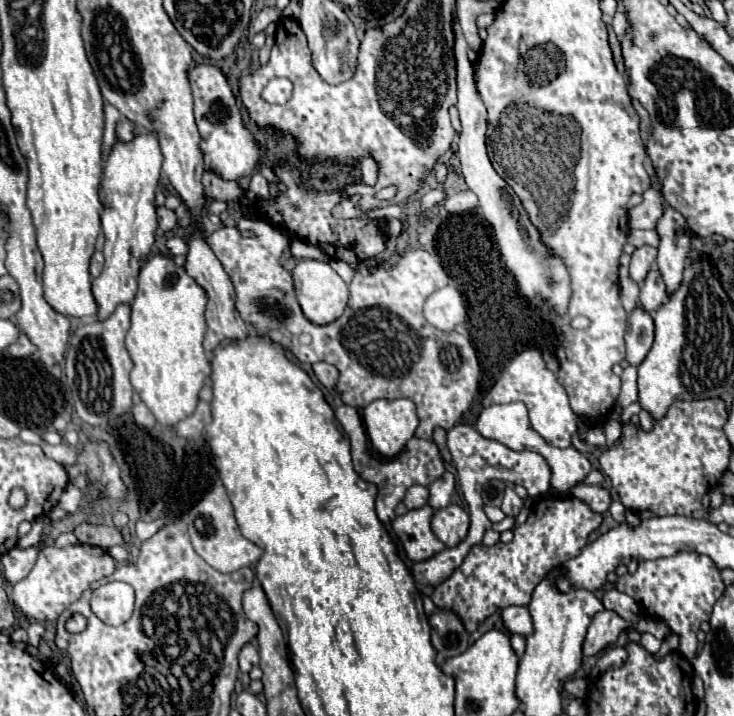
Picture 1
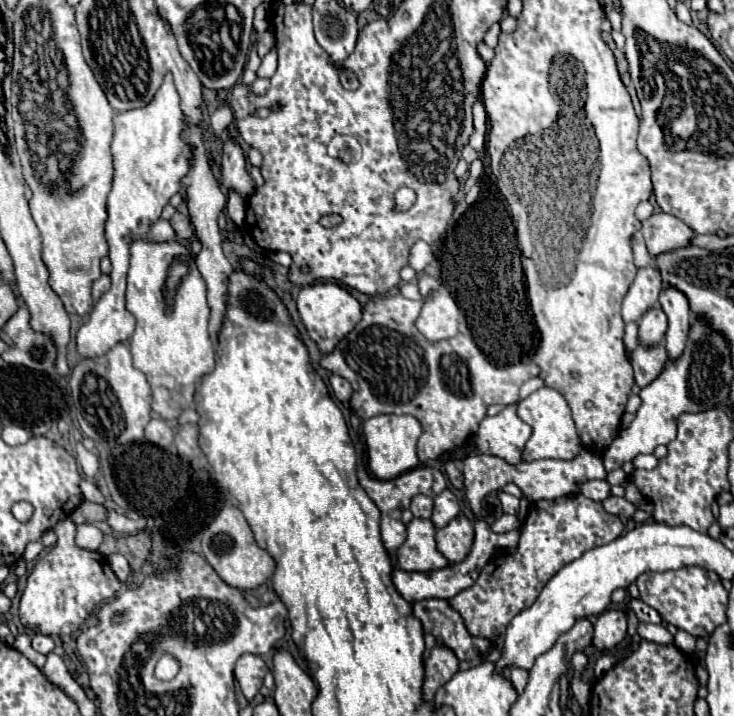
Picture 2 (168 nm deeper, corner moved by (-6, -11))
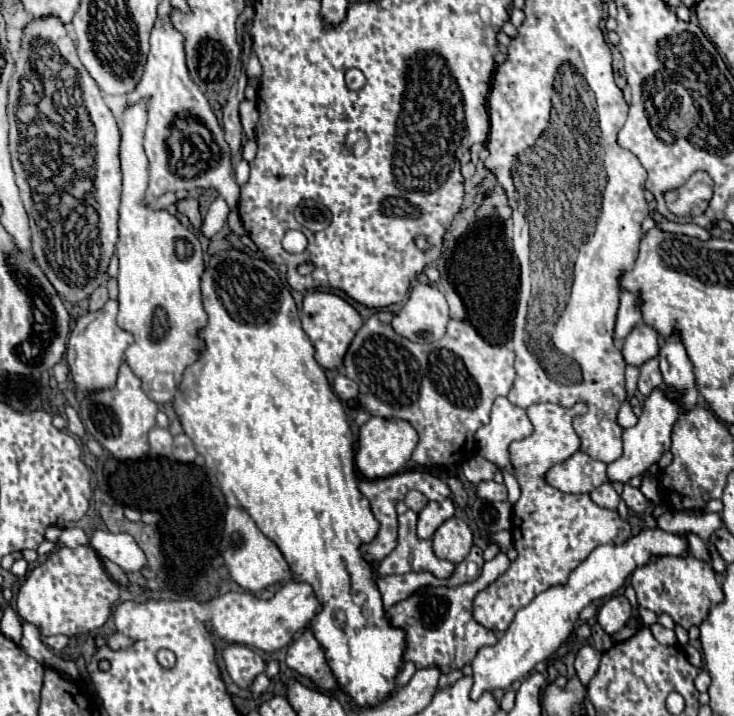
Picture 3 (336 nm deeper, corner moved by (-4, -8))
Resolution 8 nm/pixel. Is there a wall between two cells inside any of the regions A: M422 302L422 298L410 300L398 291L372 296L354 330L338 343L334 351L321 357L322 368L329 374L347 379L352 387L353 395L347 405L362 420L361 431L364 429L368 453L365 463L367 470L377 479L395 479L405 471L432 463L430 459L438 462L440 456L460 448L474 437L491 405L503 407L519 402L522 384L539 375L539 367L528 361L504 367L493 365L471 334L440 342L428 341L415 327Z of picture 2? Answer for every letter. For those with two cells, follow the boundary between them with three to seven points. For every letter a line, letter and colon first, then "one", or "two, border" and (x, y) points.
A: two, border (362, 421), (384, 413), (411, 414), (421, 427), (416, 442), (416, 456), (420, 464)

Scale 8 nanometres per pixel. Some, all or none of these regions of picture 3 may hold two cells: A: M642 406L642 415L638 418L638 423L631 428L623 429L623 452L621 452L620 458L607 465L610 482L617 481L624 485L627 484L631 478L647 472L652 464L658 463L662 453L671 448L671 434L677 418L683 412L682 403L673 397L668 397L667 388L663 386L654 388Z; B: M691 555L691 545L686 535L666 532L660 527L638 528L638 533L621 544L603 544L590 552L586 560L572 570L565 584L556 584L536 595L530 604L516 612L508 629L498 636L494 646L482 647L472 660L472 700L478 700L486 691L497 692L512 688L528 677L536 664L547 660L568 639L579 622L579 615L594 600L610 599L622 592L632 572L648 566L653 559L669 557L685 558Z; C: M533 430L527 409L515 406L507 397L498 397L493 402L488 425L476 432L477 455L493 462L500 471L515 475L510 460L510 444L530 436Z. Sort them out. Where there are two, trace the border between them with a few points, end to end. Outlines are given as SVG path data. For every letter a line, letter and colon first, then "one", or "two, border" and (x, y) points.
A: one
B: one
C: one

